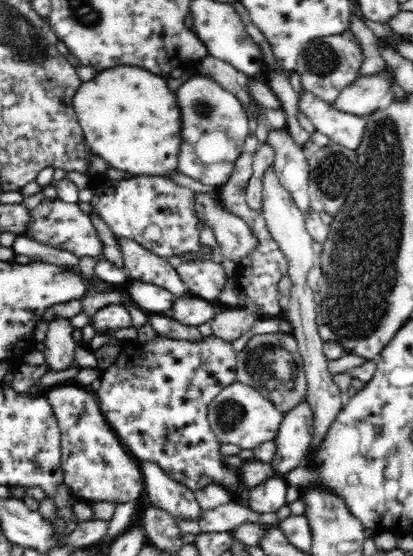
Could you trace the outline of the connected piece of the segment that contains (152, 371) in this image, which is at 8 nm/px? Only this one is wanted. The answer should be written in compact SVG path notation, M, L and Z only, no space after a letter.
M154 332L154 337L146 342L138 341L122 341L122 350L119 352L118 357L115 361L112 361L105 370L100 373L101 386L98 389L97 394L99 396L98 405L100 406L101 413L107 419L107 422L114 429L116 435L123 443L123 446L134 455L135 459L138 460L152 460L156 464L162 466L162 469L166 473L170 474L170 477L174 480L179 481L182 485L185 485L188 489L195 492L197 489L202 487L208 487L208 485L219 485L223 487L231 497L233 501L241 505L242 507L250 508L250 494L248 494L248 487L242 480L242 472L232 466L226 465L224 462L224 455L222 455L223 443L218 439L218 436L214 433L214 430L210 427L208 422L208 406L216 398L216 395L222 391L228 385L238 382L237 378L237 361L239 351L234 348L231 341L228 341L221 337L216 337L214 334L210 336L202 337L201 339L188 340L182 338L170 337L170 335L164 335L164 333Z

